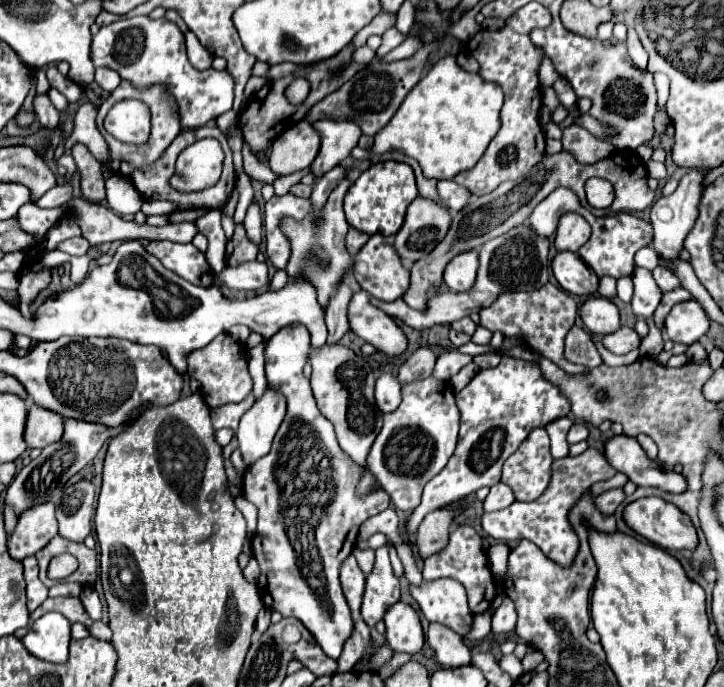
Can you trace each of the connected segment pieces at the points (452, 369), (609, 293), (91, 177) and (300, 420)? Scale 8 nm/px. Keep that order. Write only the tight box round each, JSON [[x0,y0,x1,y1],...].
[[432,352,472,382],[598,278,616,298],[72,144,104,202],[242,324,390,658]]

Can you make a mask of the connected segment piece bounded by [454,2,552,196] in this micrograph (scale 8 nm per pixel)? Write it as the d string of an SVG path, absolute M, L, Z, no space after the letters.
M530 2L518 8L500 30L480 30L468 40L468 52L480 64L480 76L484 80L492 80L500 84L504 90L504 106L500 112L500 130L488 144L482 158L476 162L474 168L464 170L454 176L454 180L468 188L476 196L484 196L492 192L498 184L506 180L518 180L526 176L528 170L544 158L546 136L542 126L538 124L538 110L542 108L542 90L538 84L538 68L542 62L542 50L530 40L530 32L534 28L548 28L552 24L552 16L548 8L538 2Z

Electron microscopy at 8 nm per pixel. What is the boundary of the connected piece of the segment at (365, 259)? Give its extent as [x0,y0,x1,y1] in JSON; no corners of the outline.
[352,234,410,302]

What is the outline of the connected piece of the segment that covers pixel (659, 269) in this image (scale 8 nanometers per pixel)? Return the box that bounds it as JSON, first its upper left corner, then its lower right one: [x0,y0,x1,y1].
[652,264,680,294]

